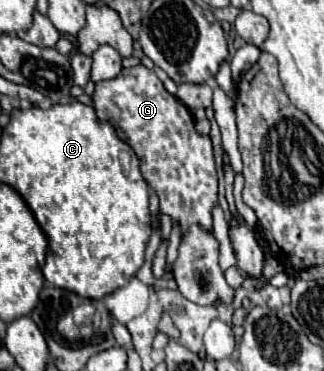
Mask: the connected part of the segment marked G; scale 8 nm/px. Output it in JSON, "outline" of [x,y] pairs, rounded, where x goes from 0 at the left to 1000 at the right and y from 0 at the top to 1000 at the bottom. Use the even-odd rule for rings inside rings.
{"outline":[[[444,175],[377,186],[358,213],[296,224],[284,288],[302,321],[340,332],[358,364],[426,418],[444,482],[494,531],[494,574],[549,596],[562,623],[599,601],[654,612],[654,553],[673,542],[673,488],[648,369],[605,358],[593,305],[506,240],[481,197]]]}

